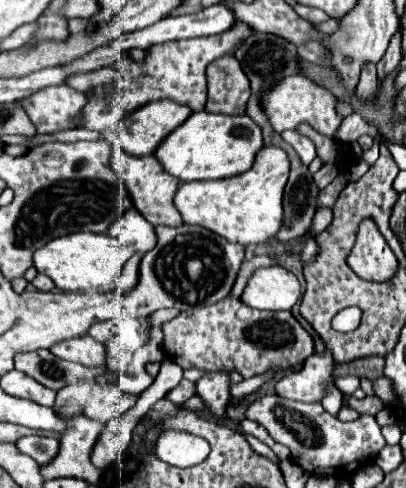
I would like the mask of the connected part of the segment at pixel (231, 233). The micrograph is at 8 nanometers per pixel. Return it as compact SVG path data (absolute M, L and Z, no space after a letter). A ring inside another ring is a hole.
M262 147L248 173L218 181L182 183L174 197L174 205L188 225L200 225L212 233L218 233L226 241L244 247L262 245L274 239L284 223L282 195L288 181L288 171L290 163L280 147Z

